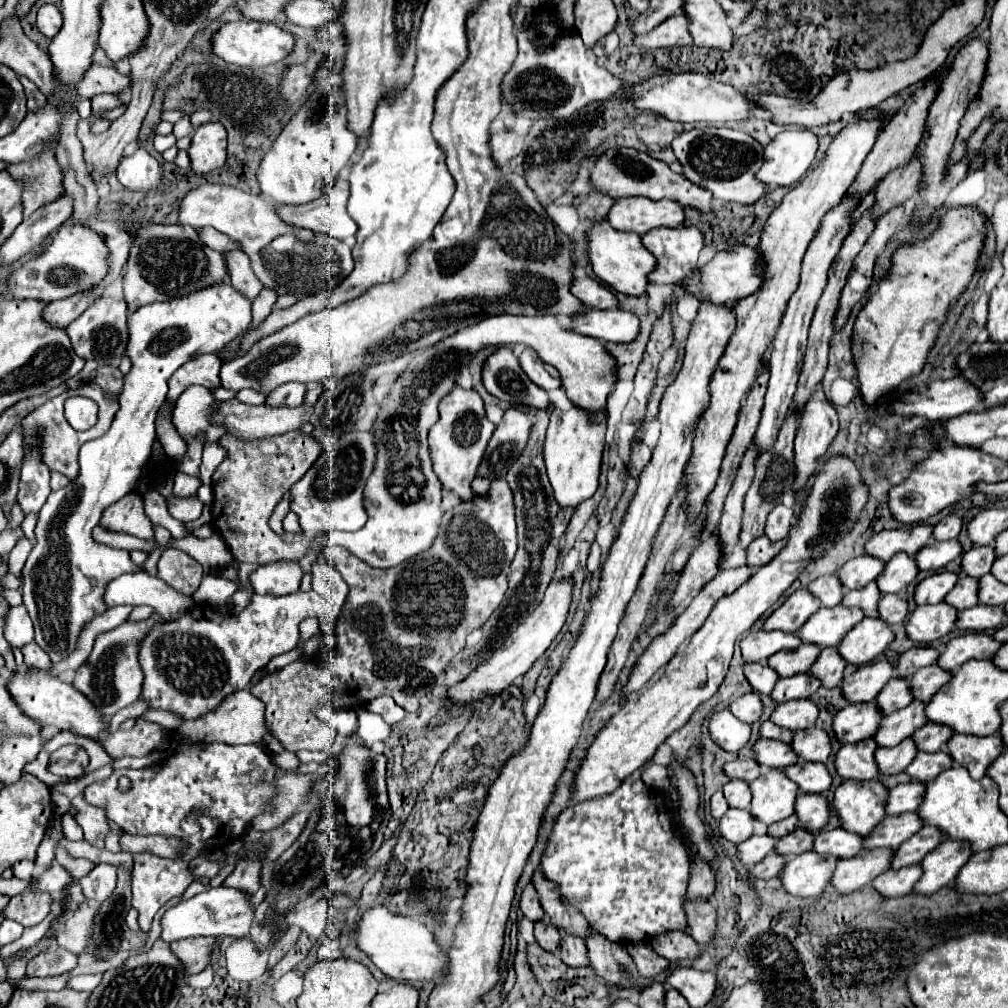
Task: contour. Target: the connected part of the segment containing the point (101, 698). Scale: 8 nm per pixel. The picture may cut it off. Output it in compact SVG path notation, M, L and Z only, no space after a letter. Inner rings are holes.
M151 614L147 620L125 622L95 638L93 652L87 658L87 662L77 670L73 686L79 692L85 692L85 696L89 696L89 700L93 700L93 704L97 704L97 708L101 708L101 712L105 712L105 716L113 716L115 712L133 704L141 696L143 670L141 670L139 658L137 658L139 646L143 642L143 638L163 622L165 620L159 614Z

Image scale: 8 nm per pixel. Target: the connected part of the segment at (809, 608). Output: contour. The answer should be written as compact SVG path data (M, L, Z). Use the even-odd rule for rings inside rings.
M797 590L765 620L763 630L797 632L819 608L821 602L813 594L809 594L807 590Z

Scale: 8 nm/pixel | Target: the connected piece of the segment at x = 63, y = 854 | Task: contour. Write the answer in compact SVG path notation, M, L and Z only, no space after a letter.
M57 846L57 850L55 850L55 858L57 858L57 862L59 862L75 880L83 878L85 874L89 874L89 868L93 868L93 864L91 864L89 860L73 858L73 856L69 856L69 852L67 852L65 848L61 848L61 846Z

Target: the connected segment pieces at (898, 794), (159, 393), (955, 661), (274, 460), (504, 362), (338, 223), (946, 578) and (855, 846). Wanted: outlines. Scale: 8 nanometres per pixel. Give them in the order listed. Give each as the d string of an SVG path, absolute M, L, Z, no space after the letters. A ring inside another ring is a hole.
M909 782L897 784L889 790L889 798L885 802L887 816L899 816L903 812L915 812L917 804L921 804L921 796L925 794L925 784Z
M223 280L219 284L195 290L187 296L173 298L169 302L155 302L149 306L143 306L129 314L129 344L127 352L131 356L133 368L125 376L125 388L119 396L119 410L113 418L113 424L107 434L103 434L97 440L87 442L81 448L81 460L79 460L79 474L77 478L69 480L65 488L59 492L51 492L47 502L43 504L39 512L39 522L35 528L37 544L33 546L25 566L23 566L23 604L29 610L29 616L35 624L35 642L49 654L51 662L61 662L77 648L77 638L87 622L91 622L95 616L103 614L109 606L103 600L107 584L125 574L143 570L141 566L135 566L129 560L129 552L117 550L105 544L97 544L91 536L93 526L99 524L103 508L123 498L127 492L131 492L137 482L147 472L147 460L151 456L151 444L155 438L155 416L159 406L163 404L167 396L167 380L169 376L187 360L193 356L219 352L227 342L231 342L237 334L245 332L251 324L251 300L243 296L239 290L231 286L229 280Z
M985 632L959 634L947 642L945 650L941 652L941 656L937 660L937 666L941 666L947 672L955 672L961 664L965 664L971 658L991 660L999 646L1001 644Z
M293 430L289 434L257 442L237 440L235 436L225 434L219 438L219 446L227 450L227 458L213 474L213 532L225 540L231 556L237 562L261 564L265 560L301 560L309 552L311 540L303 532L275 534L269 528L269 518L281 496L317 460L321 454L321 444L315 438ZM263 446L271 446L271 450L263 450Z
M499 348L489 356L483 368L483 384L487 392L501 402L523 404L545 410L549 406L549 394L543 388L537 388L519 366L517 356L511 348Z
M339 176L337 182L317 200L297 206L281 206L277 212L285 222L325 232L337 240L357 234L357 222L347 214L349 180Z
M953 572L931 574L917 584L913 600L915 604L937 604L941 600L929 600L929 598L945 598L945 594L953 588L955 582L957 582L957 574Z
M841 828L831 832L817 832L813 842L813 852L823 856L837 856L837 858L851 858L861 852L861 836L845 832Z

